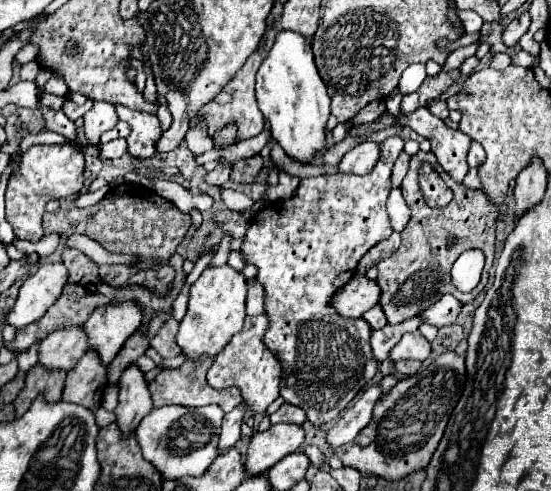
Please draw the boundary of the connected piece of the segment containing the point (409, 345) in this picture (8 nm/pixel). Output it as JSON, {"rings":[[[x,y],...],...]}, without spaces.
{"rings":[[[416,330],[416,332],[410,332],[410,334],[404,334],[402,340],[390,350],[388,354],[388,360],[390,362],[398,362],[398,360],[420,360],[424,362],[428,356],[430,356],[430,348],[428,348],[428,340]]]}

